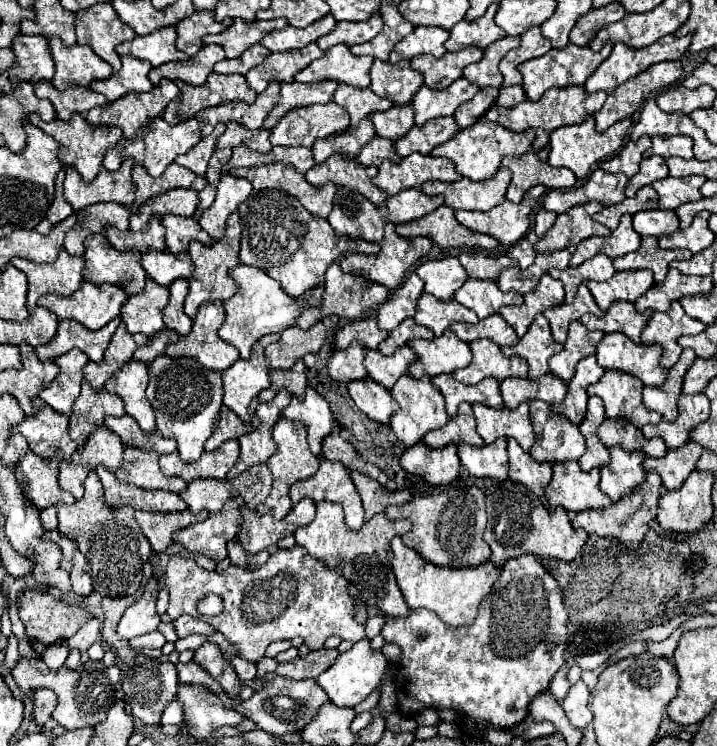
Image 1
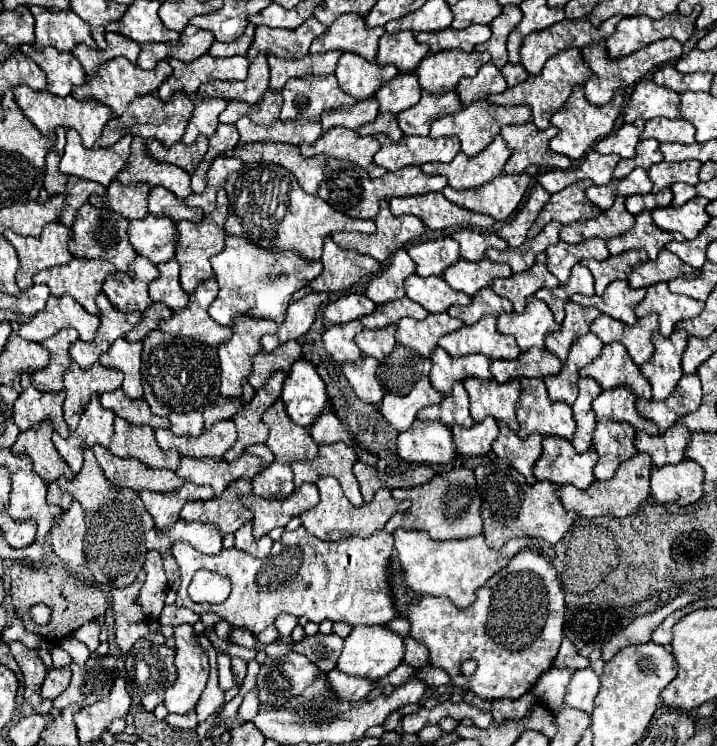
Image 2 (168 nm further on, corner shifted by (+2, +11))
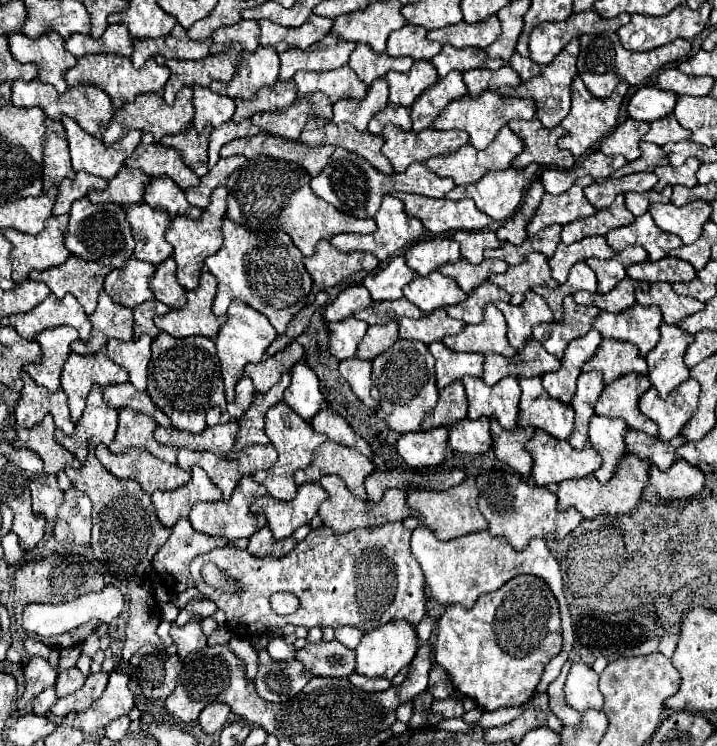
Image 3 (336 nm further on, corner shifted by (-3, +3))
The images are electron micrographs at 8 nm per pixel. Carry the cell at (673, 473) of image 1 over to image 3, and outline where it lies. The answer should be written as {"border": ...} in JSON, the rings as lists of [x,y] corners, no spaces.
{"border":[[[629,429],[625,433],[627,451],[641,457],[643,461],[657,465],[661,471],[665,471],[673,465],[675,449],[683,443],[687,443],[687,439],[683,435],[677,435],[671,441],[661,441],[657,437],[649,437],[649,435],[645,435],[641,431],[633,431],[633,429]]]}

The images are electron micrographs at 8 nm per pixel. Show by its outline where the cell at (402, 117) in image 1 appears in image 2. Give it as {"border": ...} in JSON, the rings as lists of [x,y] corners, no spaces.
{"border":[[[408,73],[408,77],[394,77],[376,93],[376,101],[380,105],[380,113],[392,113],[398,115],[400,111],[416,105],[420,99],[420,85],[416,81],[414,73]]]}

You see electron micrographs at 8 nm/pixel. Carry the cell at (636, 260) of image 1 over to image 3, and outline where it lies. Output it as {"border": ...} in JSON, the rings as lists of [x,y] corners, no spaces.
{"border":[[[649,213],[637,217],[633,223],[625,227],[617,227],[605,235],[609,247],[619,253],[627,245],[643,245],[653,261],[663,259],[669,251],[683,245],[678,236],[663,233]]]}

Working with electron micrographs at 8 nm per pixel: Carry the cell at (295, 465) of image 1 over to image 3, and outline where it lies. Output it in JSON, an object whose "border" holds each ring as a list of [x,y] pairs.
{"border":[[[283,401],[277,403],[277,405],[273,405],[273,409],[269,409],[265,413],[265,433],[271,439],[273,447],[277,449],[279,459],[275,461],[275,465],[271,469],[267,469],[267,471],[255,471],[251,477],[257,483],[265,485],[271,497],[281,499],[281,501],[291,501],[295,497],[295,491],[297,491],[297,485],[293,481],[293,473],[297,469],[303,469],[303,467],[307,467],[311,463],[313,451],[321,443],[325,443],[327,437],[321,435],[321,433],[317,433],[317,431],[313,431],[313,427],[307,421],[303,421],[293,409],[289,409]]]}

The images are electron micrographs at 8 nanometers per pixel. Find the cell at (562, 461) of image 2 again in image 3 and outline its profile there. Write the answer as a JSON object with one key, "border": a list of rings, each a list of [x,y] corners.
{"border":[[[535,429],[535,435],[525,443],[525,449],[533,457],[531,475],[533,475],[535,483],[541,485],[541,487],[547,487],[549,483],[561,483],[561,481],[567,481],[567,479],[581,479],[581,477],[597,471],[599,465],[601,465],[599,453],[589,443],[583,449],[573,449],[569,445],[569,441],[559,441],[559,439],[551,437],[549,433],[541,431],[541,429]]]}

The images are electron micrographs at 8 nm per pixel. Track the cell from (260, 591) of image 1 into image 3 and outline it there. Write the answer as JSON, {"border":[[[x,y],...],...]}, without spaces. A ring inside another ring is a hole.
{"border":[[[401,521],[371,529],[353,529],[349,533],[335,533],[323,525],[313,529],[293,551],[279,559],[271,555],[255,557],[233,545],[197,555],[191,561],[191,577],[197,591],[227,613],[227,627],[235,635],[257,635],[285,625],[307,629],[349,625],[361,631],[371,631],[397,619],[417,625],[425,615],[425,577],[409,549],[409,539],[411,531]],[[209,561],[239,581],[243,593],[231,595],[207,587],[201,579],[201,567]],[[283,589],[301,599],[301,607],[287,617],[277,615],[269,605],[269,597]]]}

